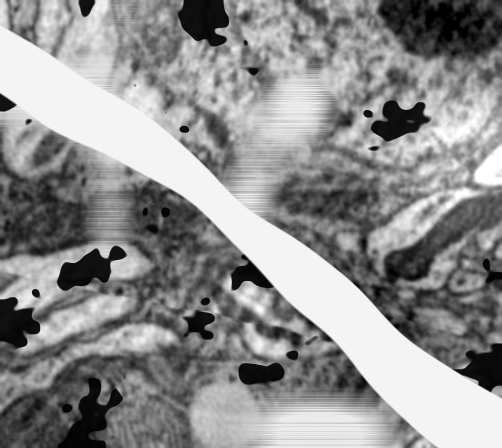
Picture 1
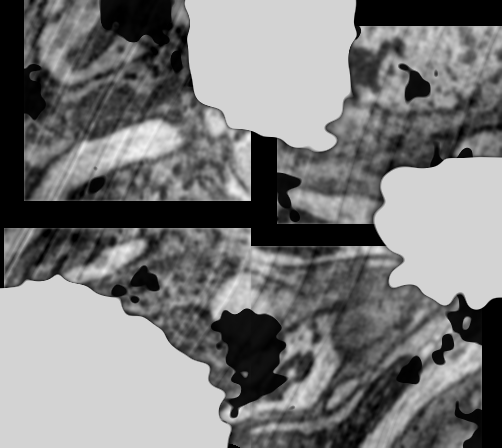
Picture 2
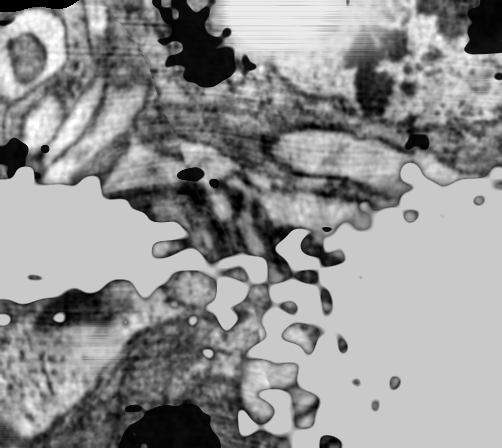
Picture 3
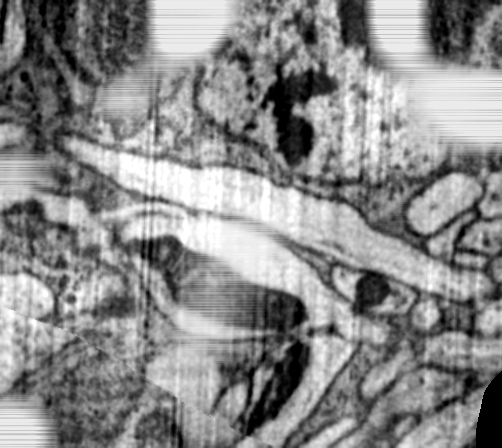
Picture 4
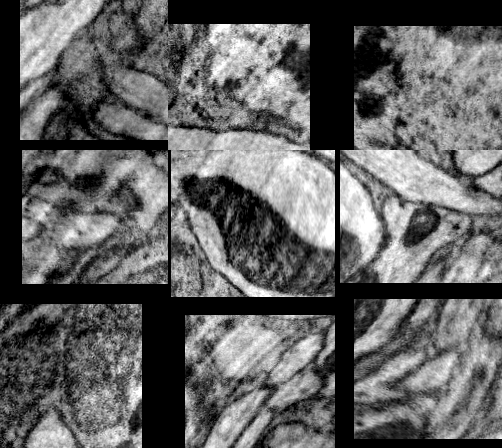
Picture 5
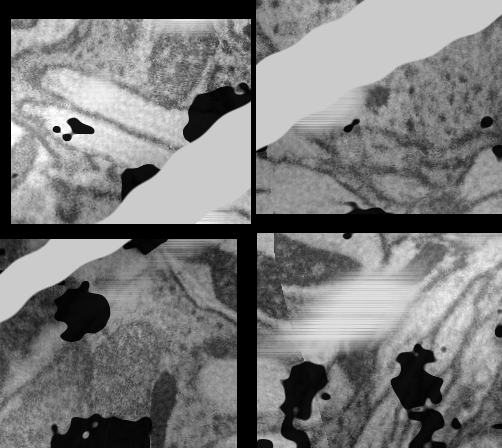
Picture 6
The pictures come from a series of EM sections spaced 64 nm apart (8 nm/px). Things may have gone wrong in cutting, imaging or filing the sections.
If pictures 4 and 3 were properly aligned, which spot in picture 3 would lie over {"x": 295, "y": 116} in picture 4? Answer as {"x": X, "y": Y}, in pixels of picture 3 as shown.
{"x": 374, "y": 76}

